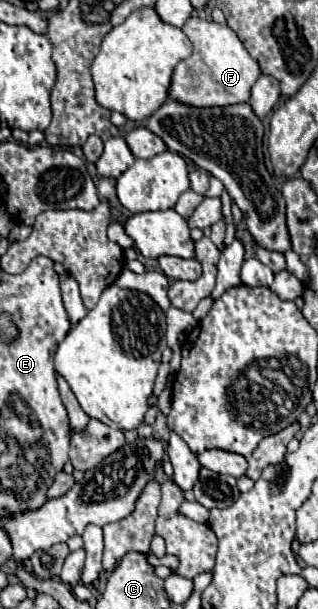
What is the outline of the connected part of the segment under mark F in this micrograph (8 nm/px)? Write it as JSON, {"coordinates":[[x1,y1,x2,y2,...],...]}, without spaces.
{"coordinates":[[190,17,184,23,182,31,190,39,194,49,188,59,176,65,168,95,178,103,204,109,246,103,250,99,252,85,262,75,262,71,258,61,250,57,238,35,228,25,220,25,200,17]]}

